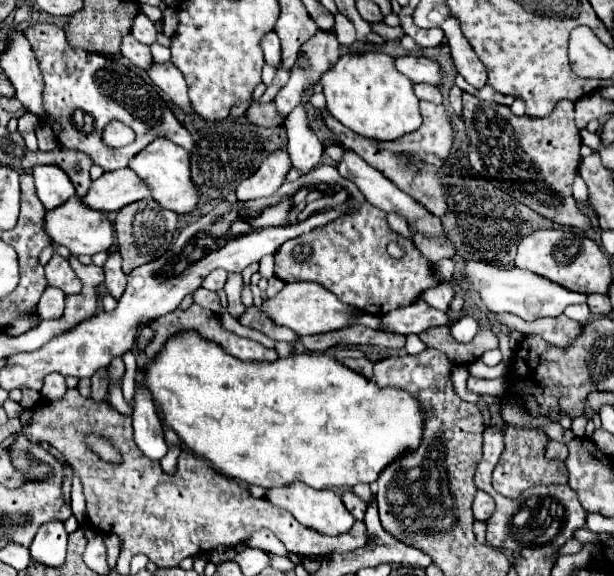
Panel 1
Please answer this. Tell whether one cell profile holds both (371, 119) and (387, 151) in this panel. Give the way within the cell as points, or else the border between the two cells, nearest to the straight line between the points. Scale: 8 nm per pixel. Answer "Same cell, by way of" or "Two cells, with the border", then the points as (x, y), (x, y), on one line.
Two cells, with the border (332, 115), (340, 124), (350, 128), (352, 132), (377, 141), (399, 140), (399, 137), (411, 134), (420, 128)

